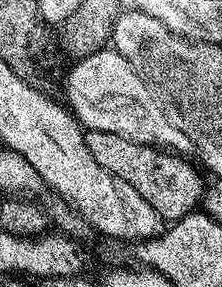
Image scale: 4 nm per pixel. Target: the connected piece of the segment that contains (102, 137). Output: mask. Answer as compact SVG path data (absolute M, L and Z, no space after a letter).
M89 131L85 134L85 139L88 151L92 151L92 159L96 159L96 163L100 163L104 171L124 179L124 183L132 183L132 187L136 187L136 191L140 191L140 195L144 195L144 199L148 199L152 207L156 207L163 222L179 221L184 215L199 208L204 180L186 159L151 145L120 139L120 135L108 135L104 131Z

